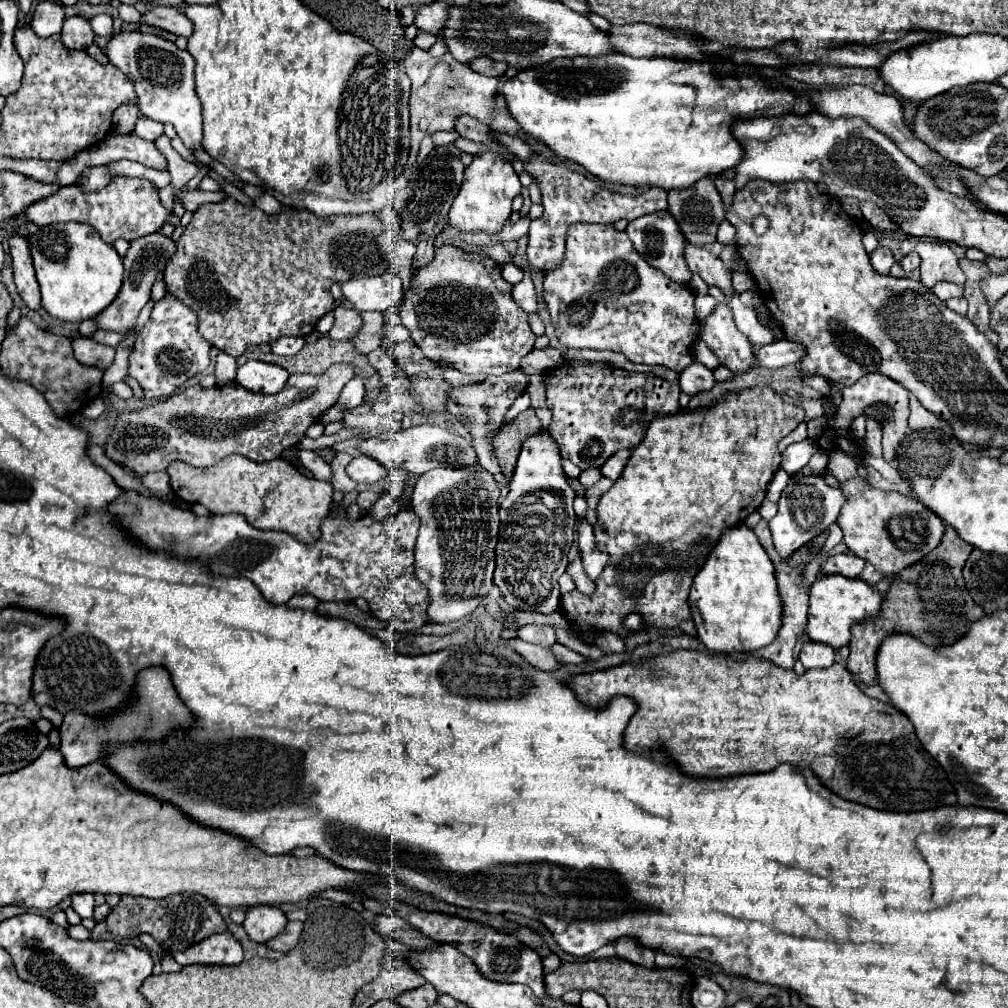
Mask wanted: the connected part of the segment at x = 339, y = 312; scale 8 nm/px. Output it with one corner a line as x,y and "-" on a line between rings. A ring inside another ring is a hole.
338,303
338,307
334,309
336,321
334,327
328,331
328,335
332,339
350,339
358,329
360,329
360,313
356,313
352,307
346,307
344,303

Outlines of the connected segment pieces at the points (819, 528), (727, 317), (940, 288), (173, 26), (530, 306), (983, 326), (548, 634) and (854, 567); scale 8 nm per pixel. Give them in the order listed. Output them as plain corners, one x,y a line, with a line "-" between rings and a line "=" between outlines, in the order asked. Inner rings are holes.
806,471
796,473
790,479
786,491
782,493
782,497
778,501
776,517
768,523
772,537
774,537
776,551
780,551
780,555
784,555
784,559
788,559
804,543
808,543
816,535
828,531
828,527
838,519
838,513
846,501
848,501
848,497
842,491
836,491
830,485
826,485
826,481
822,477
810,475
=
718,303
710,317
700,327
700,339
706,341
710,351
726,365
732,373
742,373
756,367
752,359
750,341
736,329
734,313
728,305
=
940,283
934,289
934,295
938,295
938,299
948,301
952,297
962,297
964,295
964,285
956,285
956,283
=
156,5
150,11
146,11
140,17
140,23
170,31
174,35
184,35
184,37
190,37
190,33
192,33
192,23
188,21
188,17
180,11
176,11
174,7
164,7
164,5
160,5
160,7
=
524,277
520,283
514,285
512,297
526,313
536,311
536,293
534,293
534,285
532,285
530,277
=
980,304
978,308
978,318
980,323
976,323
978,329
982,331
989,339
997,346
998,344
998,335
994,333
989,327
989,318
990,317
990,308
987,304
=
524,625
518,629
518,637
534,645
550,647
556,643
556,627
554,625
=
844,553
844,555
834,555
830,557
824,565
822,565
822,573
826,575
832,575
832,573
838,573
838,575
844,575
844,577
858,577
862,571
864,571
866,563
864,559
852,555
852,553

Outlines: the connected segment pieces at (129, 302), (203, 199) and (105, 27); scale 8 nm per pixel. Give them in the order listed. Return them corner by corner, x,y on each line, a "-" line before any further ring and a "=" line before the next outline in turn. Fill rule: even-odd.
154,231
150,235
144,235
144,237
138,237
138,239
130,241
130,249
124,255
124,269
126,269
124,285
120,289
120,295
112,301
112,307
104,309
96,317
98,327
102,327
106,331
116,331
116,333
128,333
134,327
136,317
142,311
142,307
148,303
152,285
156,283
158,275
164,273
166,263
170,261
170,257
174,253
176,253
176,243
168,235
164,235
162,231
-
132,271
134,271
134,279
132,279
=
194,189
190,193
184,193
182,195
182,203
186,205
188,211
196,211
200,205
204,203
212,203
212,201
224,201
224,191
218,191
218,193
206,193
202,189
=
96,15
94,19
90,19
90,25
92,25
92,31
94,31
96,35
110,37
110,35
114,33
112,17
110,17
110,15

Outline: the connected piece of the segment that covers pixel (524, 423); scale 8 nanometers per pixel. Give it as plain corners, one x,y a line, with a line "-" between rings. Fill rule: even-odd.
528,407
522,411
514,421
506,423
494,437
494,447
496,447
496,457
500,459
500,467
504,467
504,473
512,477
516,459
520,455
520,445
522,441
532,435
532,431
540,429
540,419
536,417
534,409

